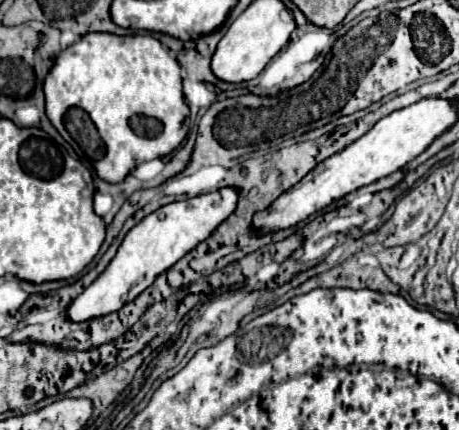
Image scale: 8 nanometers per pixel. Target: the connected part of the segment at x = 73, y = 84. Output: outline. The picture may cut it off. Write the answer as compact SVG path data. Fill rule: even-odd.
M149 33L130 37L84 35L54 61L44 95L48 119L68 143L73 139L64 127L66 111L80 107L92 117L106 143L106 155L94 163L94 169L108 183L122 183L140 163L170 155L188 135L190 111L182 95L180 65Z

